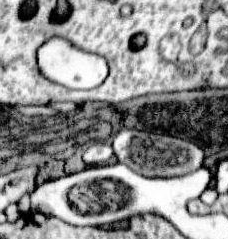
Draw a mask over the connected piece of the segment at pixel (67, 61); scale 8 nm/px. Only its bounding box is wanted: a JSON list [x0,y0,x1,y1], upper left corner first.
[38,37,108,89]

